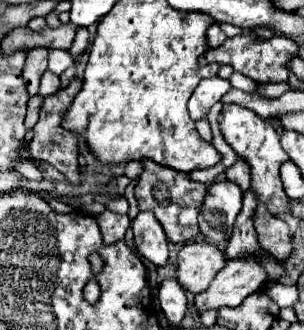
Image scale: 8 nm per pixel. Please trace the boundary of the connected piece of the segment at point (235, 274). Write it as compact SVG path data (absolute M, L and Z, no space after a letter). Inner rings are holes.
M250 255L244 259L228 259L208 289L194 297L194 307L198 313L206 309L238 307L250 293L260 289L264 281L266 273L258 265L258 257Z

